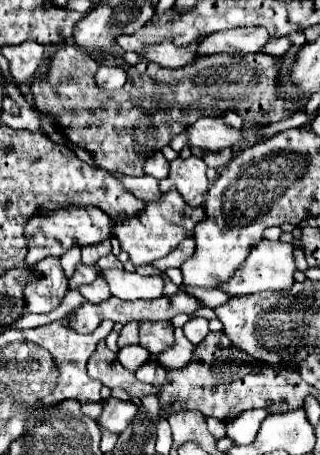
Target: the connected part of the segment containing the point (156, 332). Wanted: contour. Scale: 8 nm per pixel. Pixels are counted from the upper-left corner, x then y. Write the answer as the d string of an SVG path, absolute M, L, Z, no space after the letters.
M141 322L141 344L143 348L149 348L151 356L161 356L167 348L175 344L171 322Z

